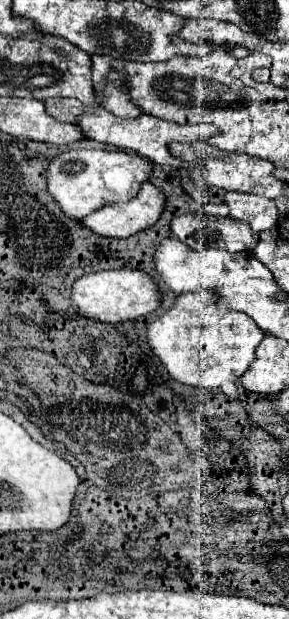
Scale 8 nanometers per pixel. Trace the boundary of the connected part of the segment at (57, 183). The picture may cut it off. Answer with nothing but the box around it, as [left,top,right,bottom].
[45,149,153,219]

